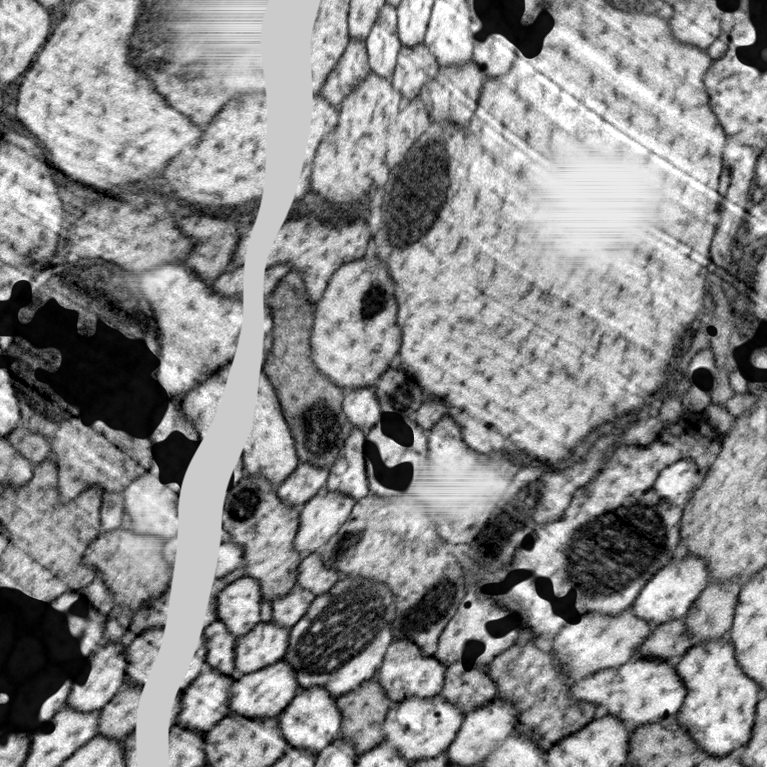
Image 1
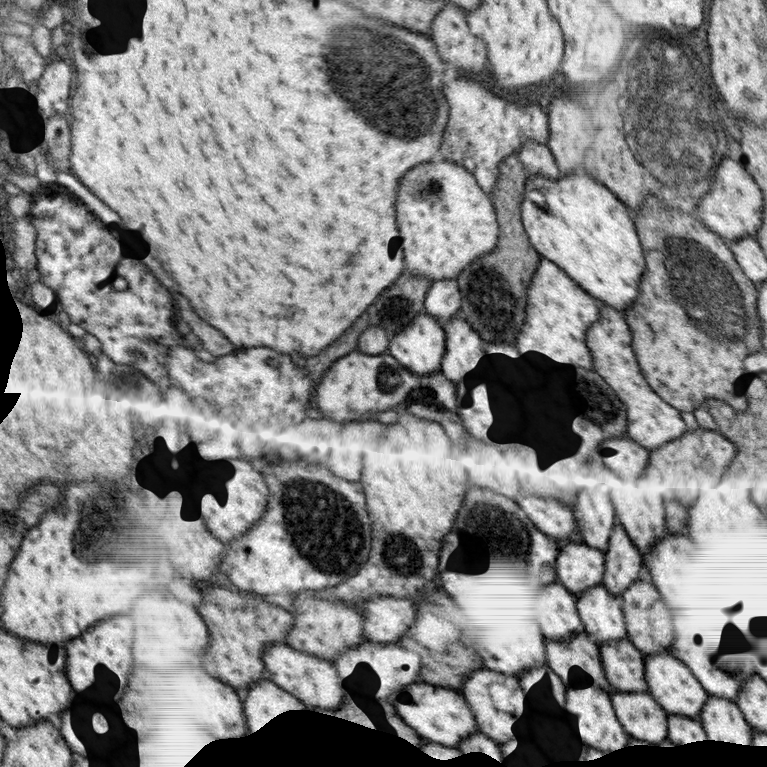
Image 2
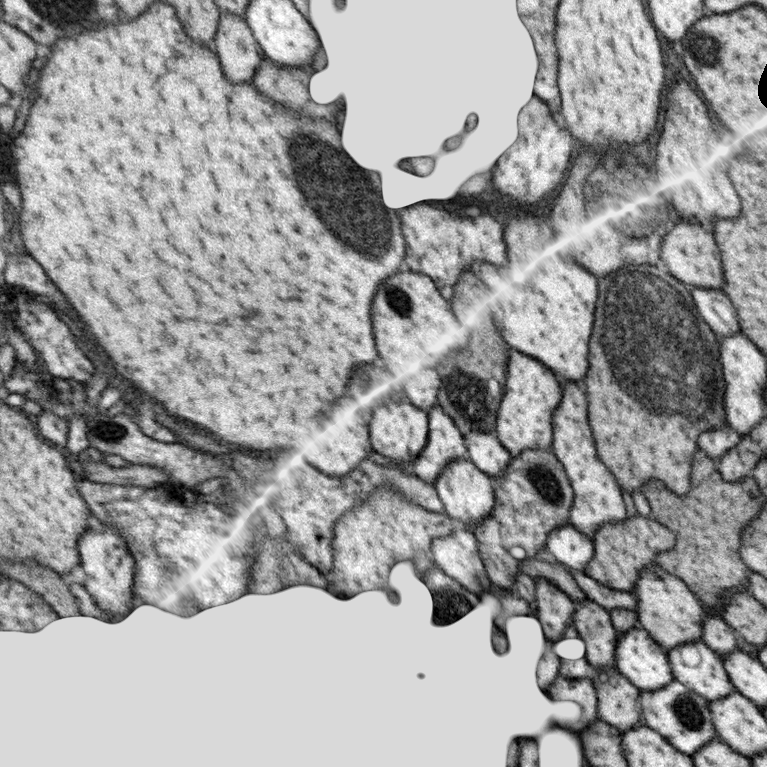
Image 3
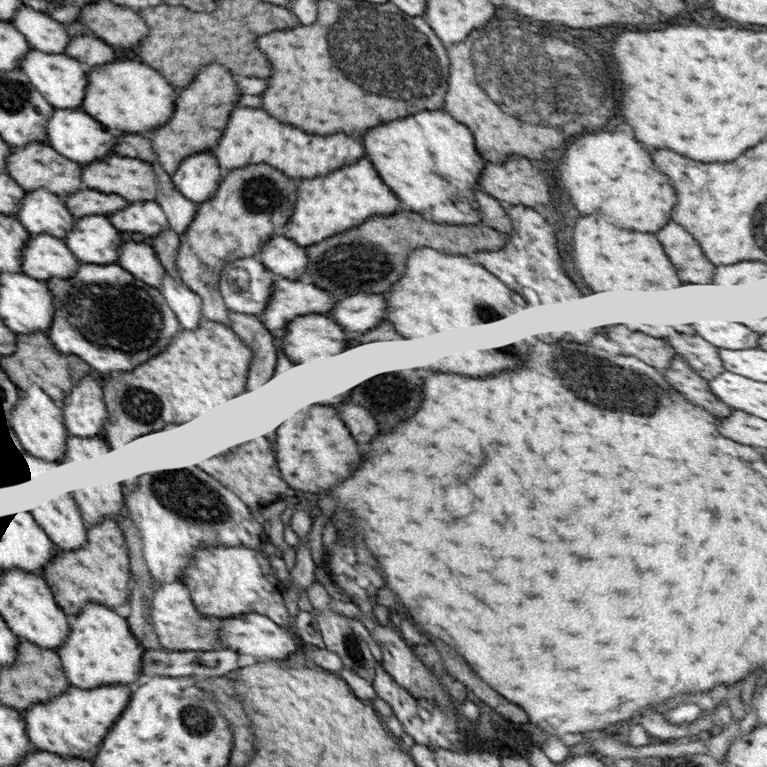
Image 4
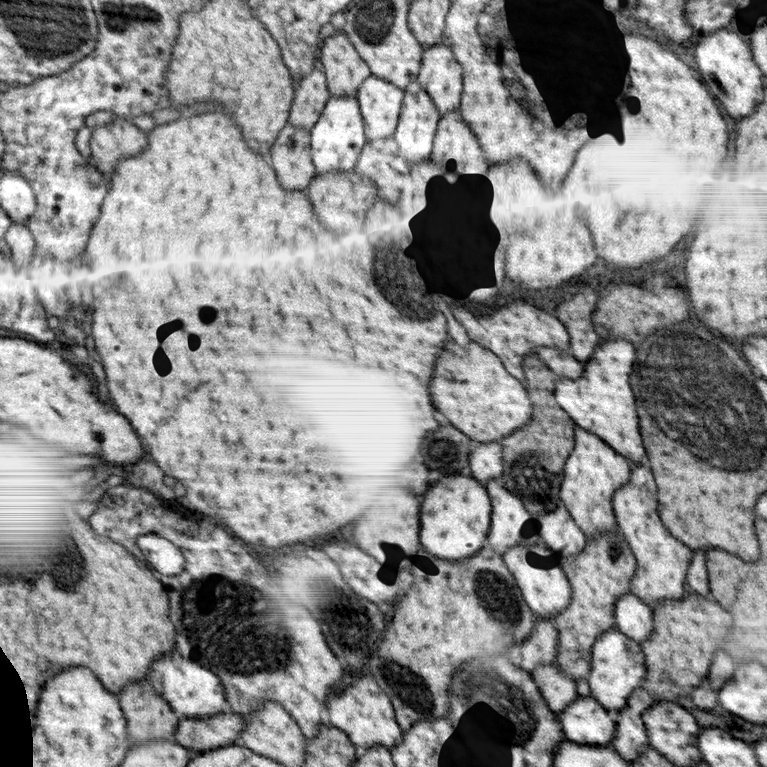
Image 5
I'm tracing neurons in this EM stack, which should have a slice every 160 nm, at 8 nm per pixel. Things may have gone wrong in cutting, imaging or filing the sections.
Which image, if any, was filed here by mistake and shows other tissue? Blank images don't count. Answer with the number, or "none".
none

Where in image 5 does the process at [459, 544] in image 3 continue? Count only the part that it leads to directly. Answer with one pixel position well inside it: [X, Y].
[541, 649]

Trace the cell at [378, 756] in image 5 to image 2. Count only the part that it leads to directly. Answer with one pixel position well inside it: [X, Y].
[327, 629]

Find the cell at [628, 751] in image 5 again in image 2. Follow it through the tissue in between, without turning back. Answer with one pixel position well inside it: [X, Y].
[622, 564]

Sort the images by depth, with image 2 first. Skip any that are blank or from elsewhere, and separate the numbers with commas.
2, 4, 3, 1, 5

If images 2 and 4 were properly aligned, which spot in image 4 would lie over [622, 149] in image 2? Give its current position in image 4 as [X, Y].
[520, 126]

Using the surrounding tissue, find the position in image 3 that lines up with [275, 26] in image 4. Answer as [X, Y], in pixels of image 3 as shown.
[691, 458]

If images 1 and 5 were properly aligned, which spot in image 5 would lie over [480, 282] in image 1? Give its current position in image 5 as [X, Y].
[337, 332]

